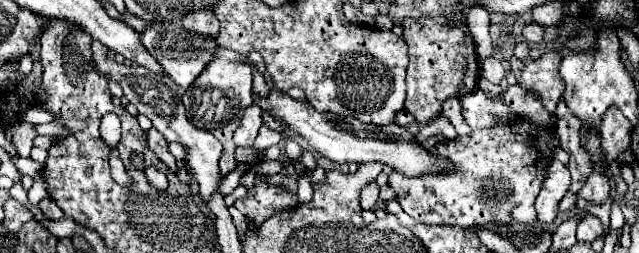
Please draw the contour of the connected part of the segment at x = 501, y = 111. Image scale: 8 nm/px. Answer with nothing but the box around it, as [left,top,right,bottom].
[461,90,517,130]

